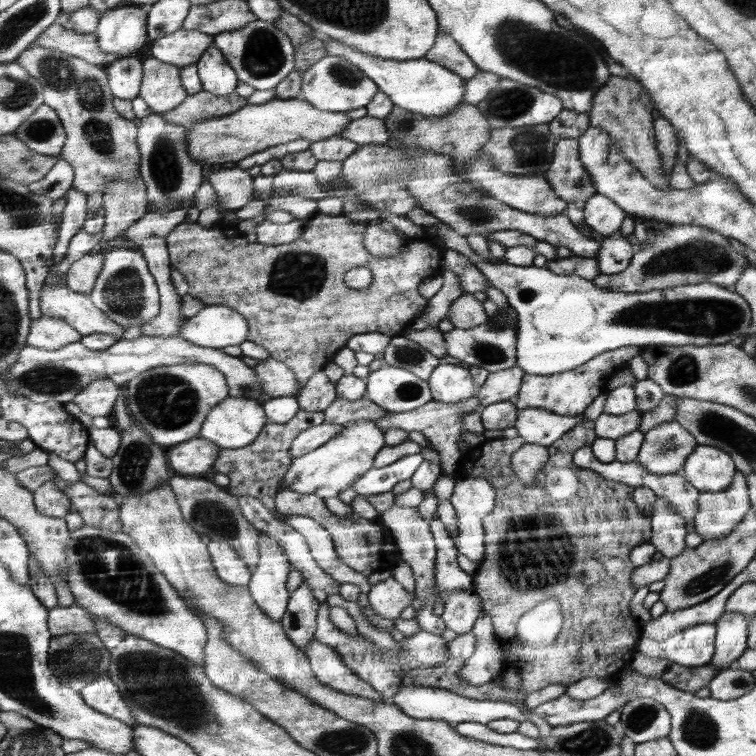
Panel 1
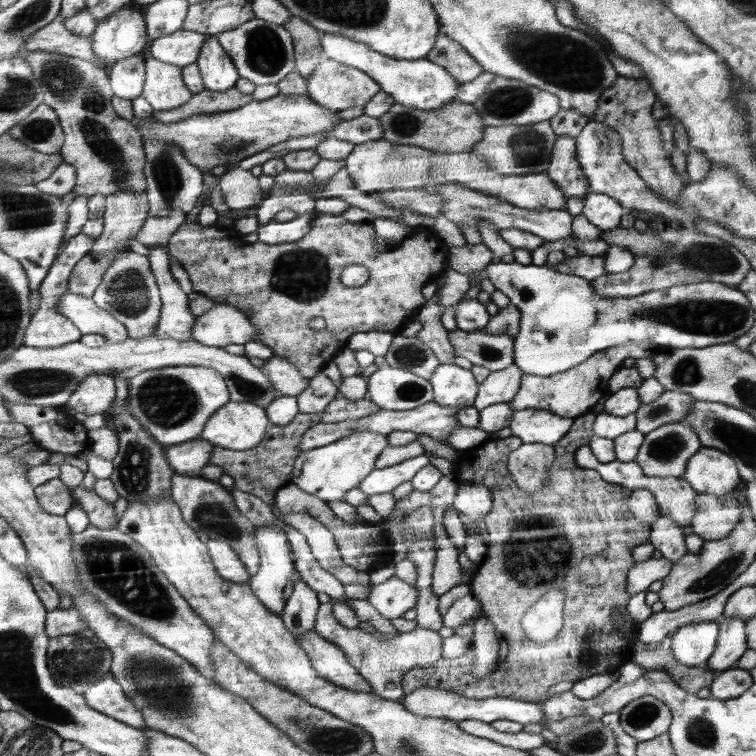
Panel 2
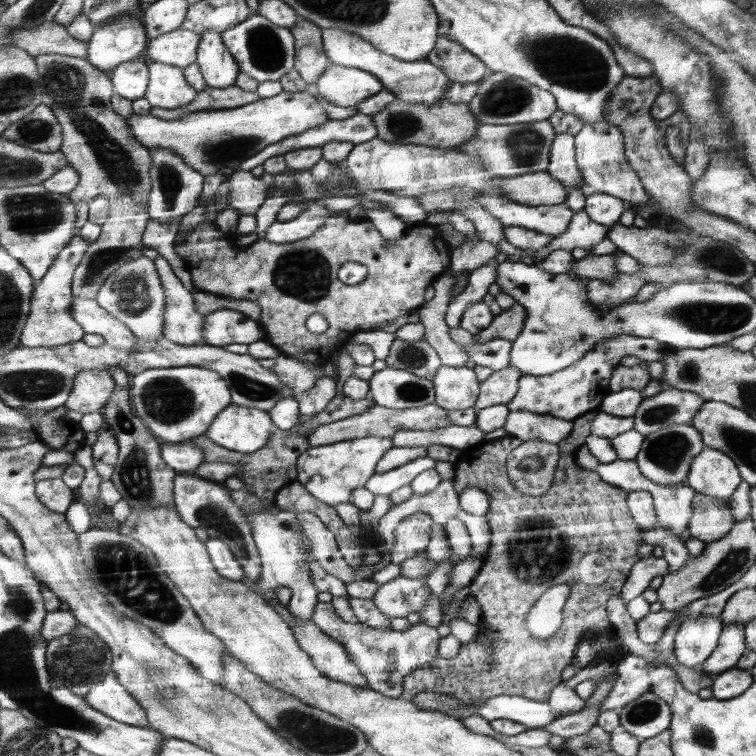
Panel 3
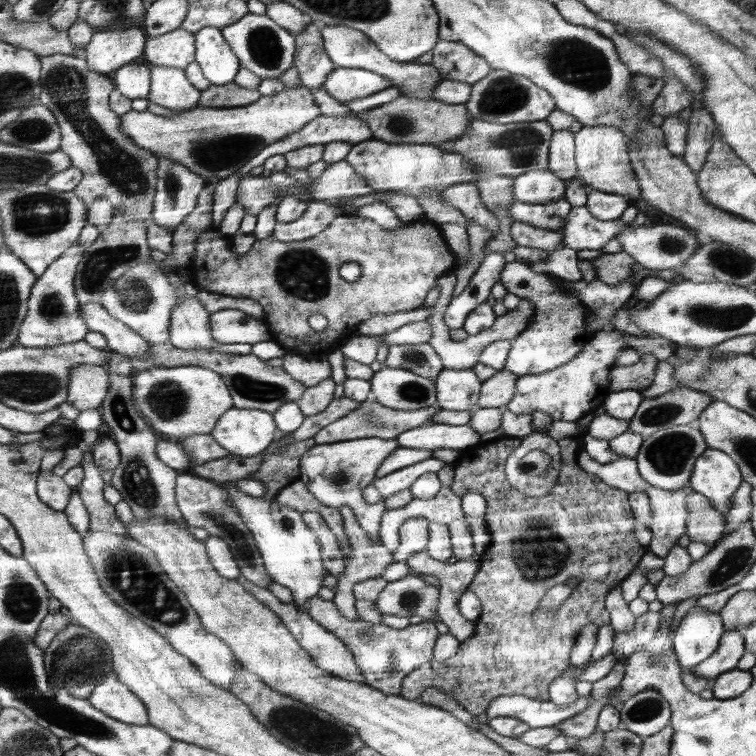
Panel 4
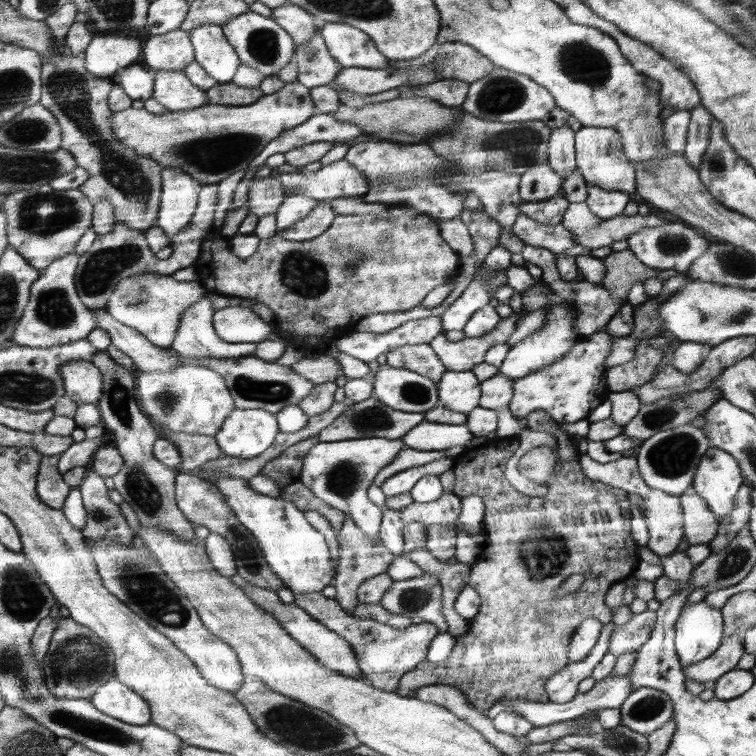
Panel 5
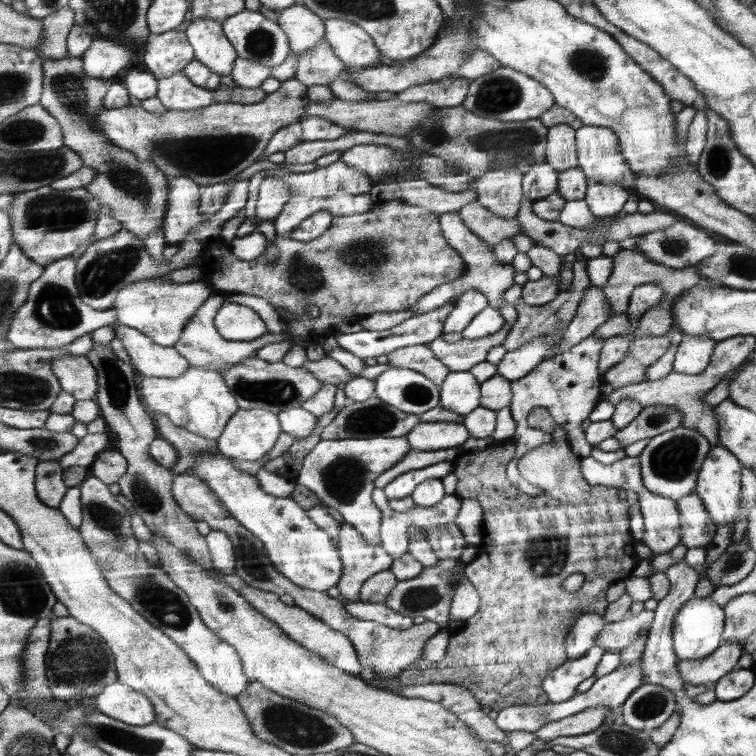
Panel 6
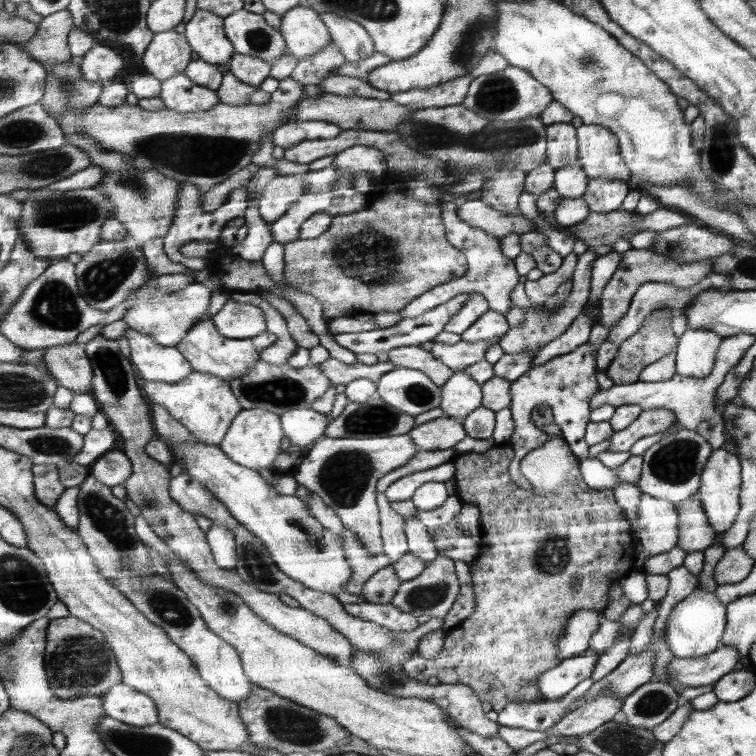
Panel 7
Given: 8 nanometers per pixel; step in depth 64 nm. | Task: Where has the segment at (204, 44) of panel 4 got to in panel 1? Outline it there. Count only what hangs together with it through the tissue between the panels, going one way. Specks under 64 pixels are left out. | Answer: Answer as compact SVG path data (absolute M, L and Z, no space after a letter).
M214 43L202 55L197 65L200 69L202 90L220 96L230 95L232 91L237 90L240 78Z

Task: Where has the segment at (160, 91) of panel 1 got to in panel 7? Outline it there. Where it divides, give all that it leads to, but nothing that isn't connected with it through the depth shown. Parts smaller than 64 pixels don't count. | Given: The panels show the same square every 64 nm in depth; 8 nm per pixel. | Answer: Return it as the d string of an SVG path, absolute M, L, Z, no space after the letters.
M185 72L162 82L161 97L168 108L178 112L211 110L220 102L215 89L198 84Z

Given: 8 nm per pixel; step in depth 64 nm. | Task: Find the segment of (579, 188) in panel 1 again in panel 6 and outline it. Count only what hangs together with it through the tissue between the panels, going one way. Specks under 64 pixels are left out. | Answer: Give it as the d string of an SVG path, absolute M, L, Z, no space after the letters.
M566 124L549 128L545 158L559 174L577 167L576 130Z

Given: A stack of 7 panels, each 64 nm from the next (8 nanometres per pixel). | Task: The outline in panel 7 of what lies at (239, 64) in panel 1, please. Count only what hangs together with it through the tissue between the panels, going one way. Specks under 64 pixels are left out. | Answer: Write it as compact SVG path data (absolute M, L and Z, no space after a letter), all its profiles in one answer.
M242 10L233 12L224 18L226 36L233 41L233 48L240 54L252 55L262 60L267 60L271 65L276 63L284 53L288 53L286 49L285 37L279 29L270 26L264 20L263 14L248 12Z

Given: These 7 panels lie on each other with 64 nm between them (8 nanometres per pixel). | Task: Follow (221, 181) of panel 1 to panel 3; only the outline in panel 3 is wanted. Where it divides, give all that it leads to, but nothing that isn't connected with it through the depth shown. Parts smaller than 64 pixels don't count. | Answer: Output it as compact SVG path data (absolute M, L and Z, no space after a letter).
M243 169L229 176L230 205L238 209L242 214L255 215L258 208L266 204L266 200L272 198L273 188L269 188L266 181L252 175L250 171Z

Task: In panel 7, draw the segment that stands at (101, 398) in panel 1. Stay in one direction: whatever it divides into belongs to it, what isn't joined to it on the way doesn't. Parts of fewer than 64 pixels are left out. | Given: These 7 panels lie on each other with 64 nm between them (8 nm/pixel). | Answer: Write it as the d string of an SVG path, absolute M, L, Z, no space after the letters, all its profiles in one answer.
M80 341L47 349L46 362L49 369L62 381L62 386L75 394L95 392L94 363L87 347L80 345Z

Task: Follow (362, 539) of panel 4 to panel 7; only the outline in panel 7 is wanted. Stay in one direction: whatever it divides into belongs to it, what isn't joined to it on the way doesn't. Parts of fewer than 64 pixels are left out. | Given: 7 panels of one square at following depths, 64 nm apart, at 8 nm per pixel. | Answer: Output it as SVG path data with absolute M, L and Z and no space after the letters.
M345 528L341 535L341 542L345 544L345 556L353 568L352 576L346 584L347 592L354 595L362 595L364 583L380 568L392 564L390 558L383 552L370 554L362 542L358 542L356 534L352 530Z

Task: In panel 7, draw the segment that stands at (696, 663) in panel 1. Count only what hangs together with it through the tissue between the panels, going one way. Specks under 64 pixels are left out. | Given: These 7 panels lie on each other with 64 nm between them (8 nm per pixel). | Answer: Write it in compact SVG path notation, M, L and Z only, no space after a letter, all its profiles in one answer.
M696 586L686 599L673 607L663 629L663 642L677 658L701 657L722 646L727 624L727 606L722 604L714 591L706 592Z

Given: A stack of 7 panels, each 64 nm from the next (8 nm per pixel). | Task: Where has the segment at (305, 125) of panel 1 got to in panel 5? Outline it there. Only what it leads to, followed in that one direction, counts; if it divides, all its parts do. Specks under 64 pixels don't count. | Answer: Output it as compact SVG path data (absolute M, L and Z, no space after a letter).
M300 81L288 82L274 94L261 96L249 105L208 104L189 111L172 111L165 116L144 108L130 108L115 112L111 119L112 129L125 146L135 149L140 157L156 160L164 169L175 169L194 176L202 185L218 185L234 173L246 172L265 147L282 132L292 130L308 121L318 112L313 102L312 90Z

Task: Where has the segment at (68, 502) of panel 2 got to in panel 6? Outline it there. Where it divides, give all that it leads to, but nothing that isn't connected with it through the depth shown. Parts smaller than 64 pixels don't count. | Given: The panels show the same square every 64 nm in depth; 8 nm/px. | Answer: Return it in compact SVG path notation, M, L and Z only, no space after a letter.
M48 460L38 465L38 492L46 504L60 508L66 493L70 490L64 478L64 467L61 461Z

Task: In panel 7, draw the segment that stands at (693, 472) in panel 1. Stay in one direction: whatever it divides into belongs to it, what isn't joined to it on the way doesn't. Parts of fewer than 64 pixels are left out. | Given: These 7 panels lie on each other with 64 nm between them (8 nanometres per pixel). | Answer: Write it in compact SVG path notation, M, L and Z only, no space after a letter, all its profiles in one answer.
M725 448L712 450L712 456L705 462L700 475L700 488L696 497L701 502L702 508L705 509L706 516L709 518L710 524L719 533L732 528L737 514L741 507L740 491L741 491L741 464L740 459L730 454Z

